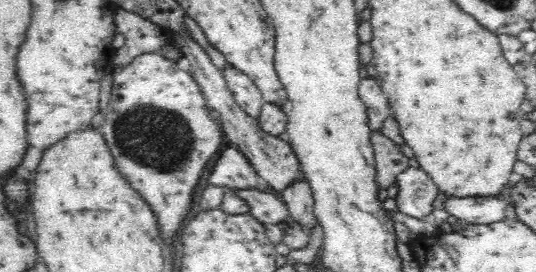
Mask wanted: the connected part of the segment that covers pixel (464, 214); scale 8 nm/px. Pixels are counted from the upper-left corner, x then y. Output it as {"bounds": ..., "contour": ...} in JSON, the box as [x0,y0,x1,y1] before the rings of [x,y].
{"bounds":[444,195,510,224],"contour":[[[503,195],[499,197],[448,198],[444,201],[444,211],[460,221],[469,224],[489,224],[505,216],[505,208],[510,201]]]}

